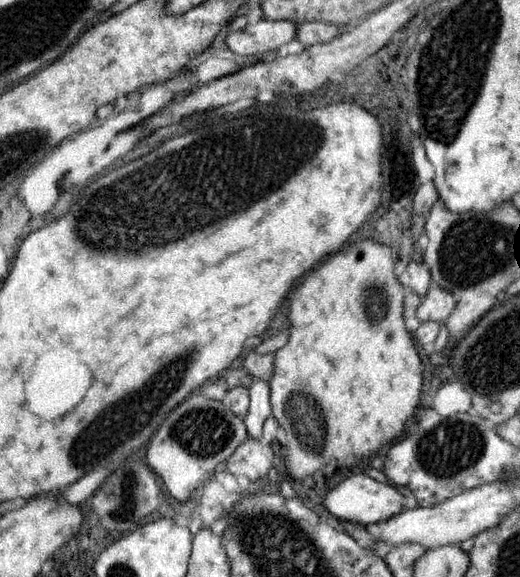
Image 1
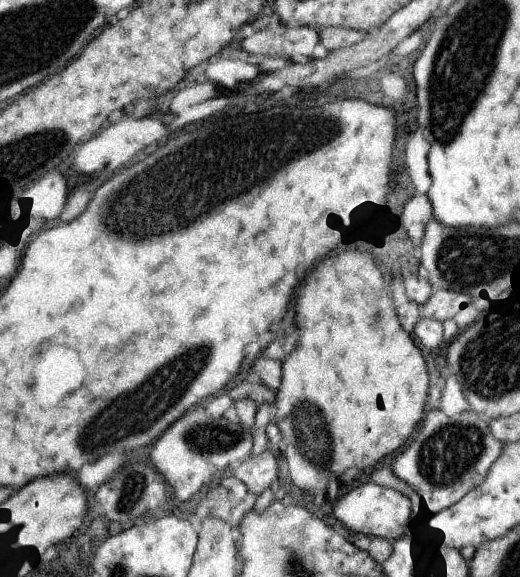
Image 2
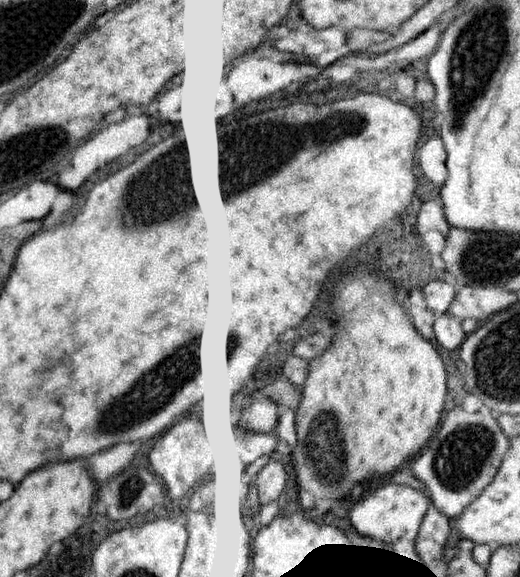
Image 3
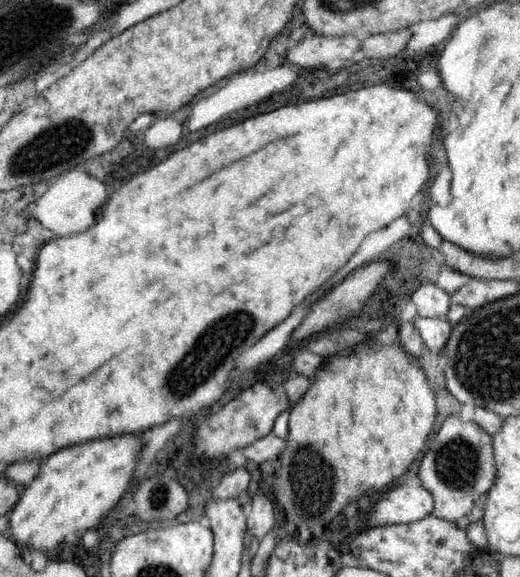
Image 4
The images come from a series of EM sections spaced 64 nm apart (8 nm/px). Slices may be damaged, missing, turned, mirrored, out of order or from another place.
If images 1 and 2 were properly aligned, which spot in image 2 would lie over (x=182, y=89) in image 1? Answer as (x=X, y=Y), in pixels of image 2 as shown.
(x=180, y=91)

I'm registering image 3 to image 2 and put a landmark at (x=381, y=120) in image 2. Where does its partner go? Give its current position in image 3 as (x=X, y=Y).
(x=390, y=120)

